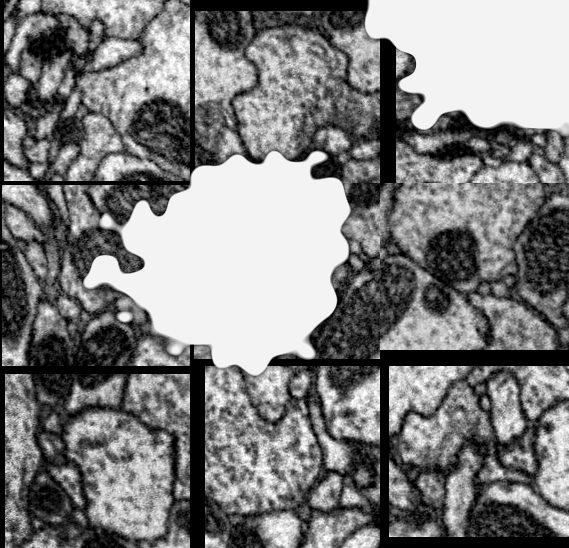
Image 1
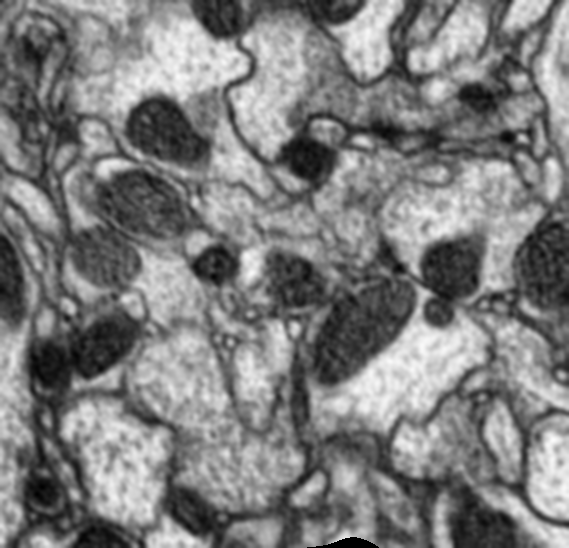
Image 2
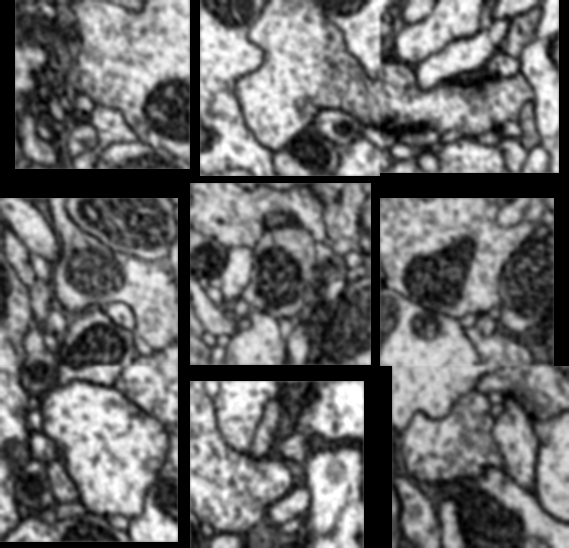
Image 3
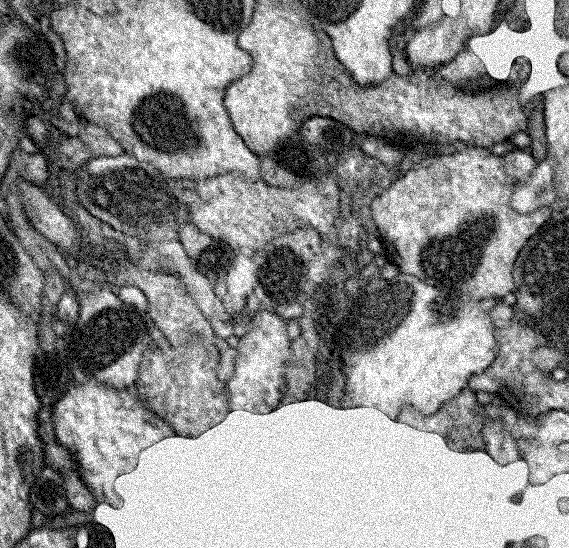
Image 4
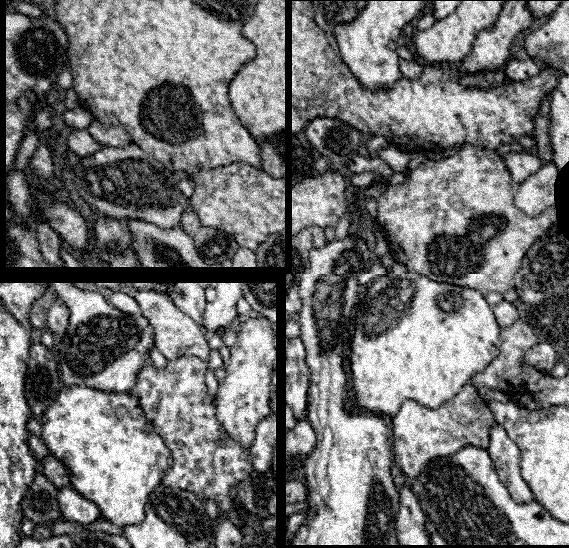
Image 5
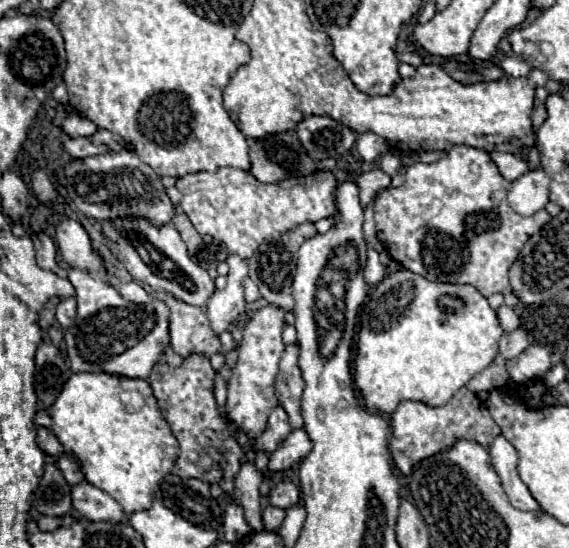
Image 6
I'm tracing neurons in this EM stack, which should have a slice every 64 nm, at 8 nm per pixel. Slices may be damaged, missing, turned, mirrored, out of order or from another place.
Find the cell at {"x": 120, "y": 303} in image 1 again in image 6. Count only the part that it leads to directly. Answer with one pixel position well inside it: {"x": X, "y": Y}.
{"x": 133, "y": 293}

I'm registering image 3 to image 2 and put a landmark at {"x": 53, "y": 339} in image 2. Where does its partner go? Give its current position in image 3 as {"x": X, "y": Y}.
{"x": 41, "y": 354}

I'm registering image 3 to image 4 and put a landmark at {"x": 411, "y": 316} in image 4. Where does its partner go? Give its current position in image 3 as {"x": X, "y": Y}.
{"x": 395, "y": 331}

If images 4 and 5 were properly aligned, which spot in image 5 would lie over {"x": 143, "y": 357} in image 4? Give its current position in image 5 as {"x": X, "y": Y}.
{"x": 134, "y": 365}

